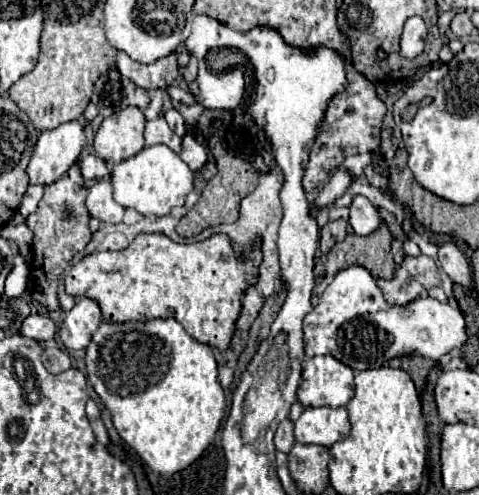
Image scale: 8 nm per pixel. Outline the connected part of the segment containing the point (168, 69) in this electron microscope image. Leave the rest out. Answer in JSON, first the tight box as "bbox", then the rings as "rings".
{"bbox":[116,52,178,90],"rings":[[[126,52],[116,54],[116,68],[122,76],[130,78],[136,86],[146,90],[170,88],[178,78],[178,62],[176,54],[168,54],[152,64],[140,64],[132,60]]]}

